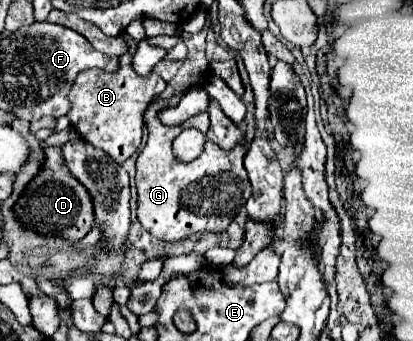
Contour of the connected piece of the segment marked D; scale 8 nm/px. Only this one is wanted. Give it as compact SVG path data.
M48 146L46 148L46 164L44 170L28 184L26 192L16 204L16 216L26 228L32 228L40 234L56 234L62 238L68 238L72 242L82 240L92 224L96 222L94 218L94 206L92 206L92 196L88 190L70 174L64 158L62 158L62 148L60 146Z

